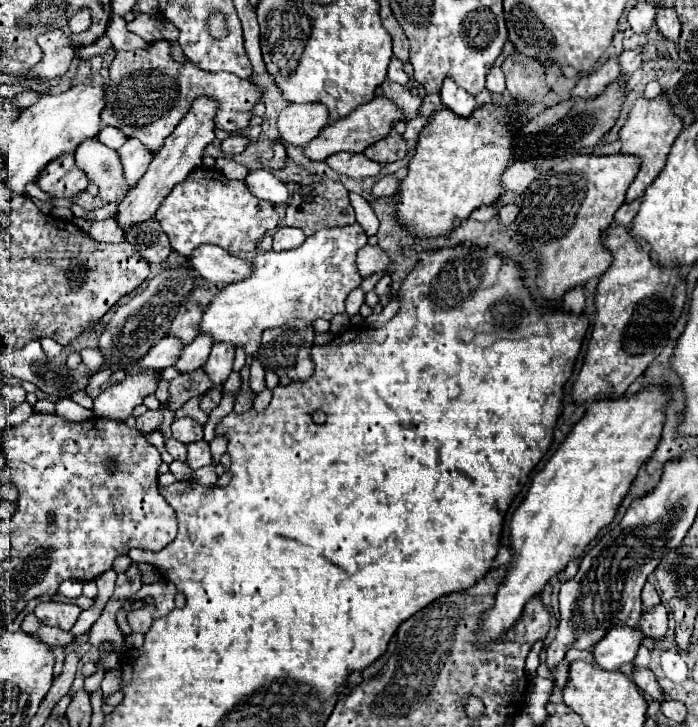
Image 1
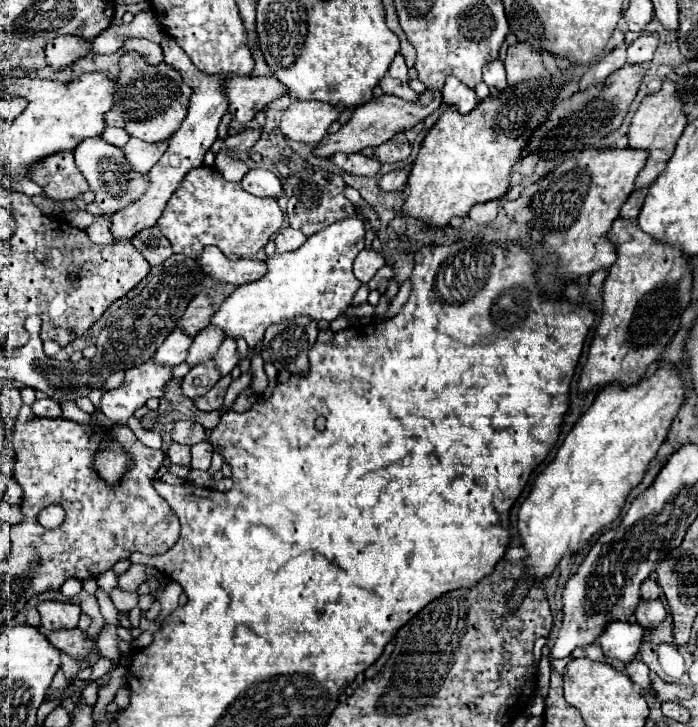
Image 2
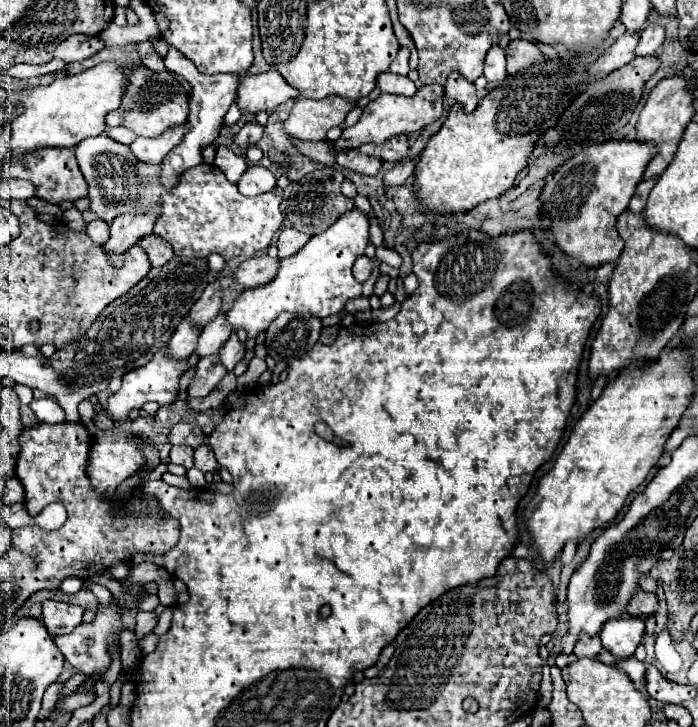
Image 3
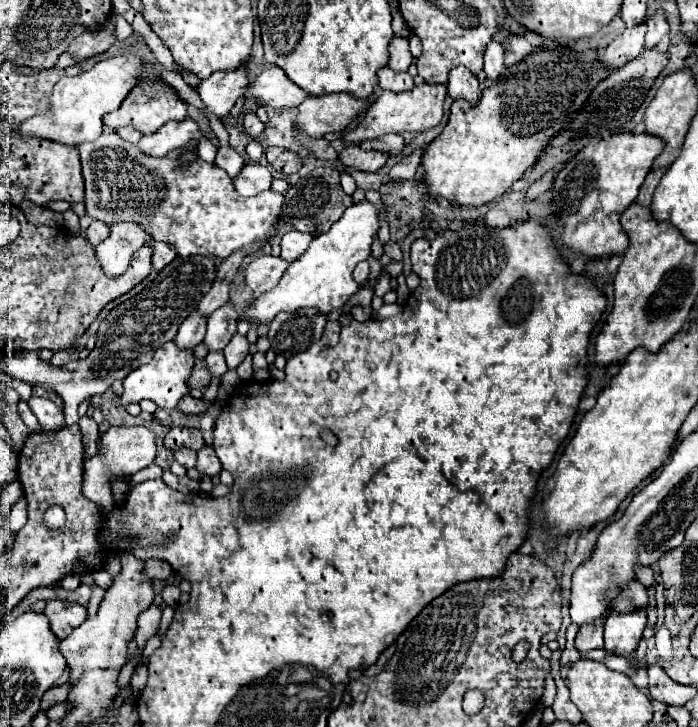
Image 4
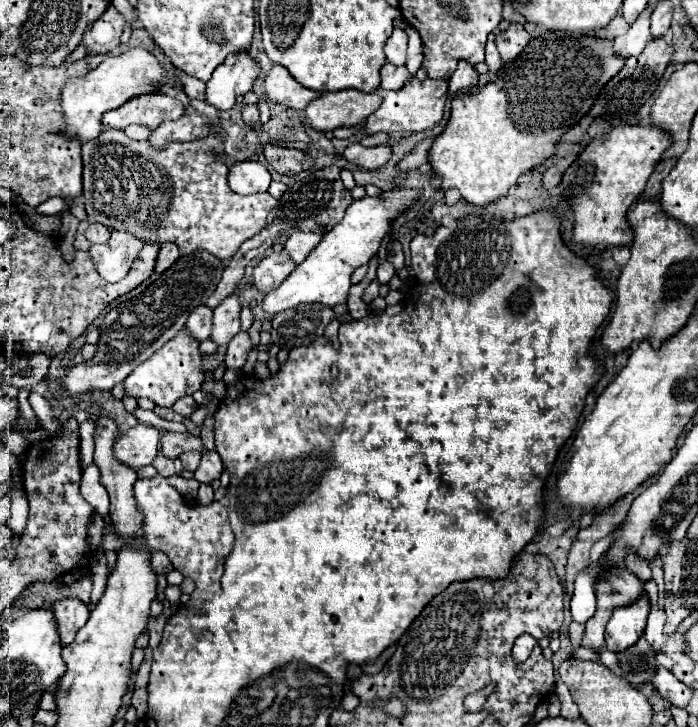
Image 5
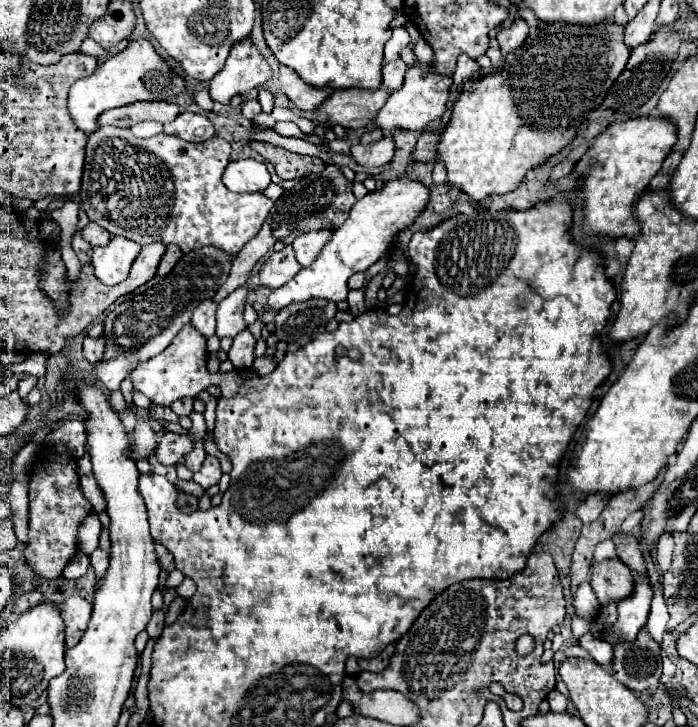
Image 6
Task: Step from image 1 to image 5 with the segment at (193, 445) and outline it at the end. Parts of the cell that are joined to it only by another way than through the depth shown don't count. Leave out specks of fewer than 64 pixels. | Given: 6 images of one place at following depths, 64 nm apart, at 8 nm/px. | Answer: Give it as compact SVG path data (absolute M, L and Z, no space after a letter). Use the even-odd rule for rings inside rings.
M204 450L202 452L202 460L194 472L194 478L198 482L212 482L216 478L220 478L224 466L222 466L222 460L218 456L218 452L210 452L210 450Z

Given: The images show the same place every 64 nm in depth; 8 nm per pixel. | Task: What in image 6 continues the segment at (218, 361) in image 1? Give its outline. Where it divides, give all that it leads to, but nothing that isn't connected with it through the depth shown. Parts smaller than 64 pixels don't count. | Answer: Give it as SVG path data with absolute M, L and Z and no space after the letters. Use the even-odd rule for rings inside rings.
M242 330L234 338L232 348L228 352L228 360L234 364L236 370L244 370L244 368L252 366L252 362L254 362L254 344L256 344L256 340L252 338L252 334L248 330Z

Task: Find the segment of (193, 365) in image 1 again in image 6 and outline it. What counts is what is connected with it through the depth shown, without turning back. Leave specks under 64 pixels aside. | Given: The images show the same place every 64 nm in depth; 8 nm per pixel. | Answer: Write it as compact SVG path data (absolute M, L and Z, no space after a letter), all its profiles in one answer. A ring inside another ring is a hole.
M242 286L236 292L232 292L230 296L226 296L216 310L216 336L222 338L234 338L238 332L242 332L246 328L244 324L244 304L246 304L246 292L248 288Z

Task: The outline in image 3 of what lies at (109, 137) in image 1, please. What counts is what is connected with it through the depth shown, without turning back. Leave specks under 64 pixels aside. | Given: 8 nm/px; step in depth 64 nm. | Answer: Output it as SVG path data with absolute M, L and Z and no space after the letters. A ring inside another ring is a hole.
M108 128L106 136L110 136L112 140L116 140L120 144L130 144L136 138L136 134L132 130L128 130L128 128Z

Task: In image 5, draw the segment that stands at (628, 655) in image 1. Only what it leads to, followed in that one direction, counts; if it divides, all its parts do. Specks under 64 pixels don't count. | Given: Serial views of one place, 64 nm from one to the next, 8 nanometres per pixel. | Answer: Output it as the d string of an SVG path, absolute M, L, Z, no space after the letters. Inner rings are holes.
M646 598L632 608L622 608L620 612L614 612L606 624L606 646L612 652L624 652L632 644L636 644L644 632L648 612L650 604Z

